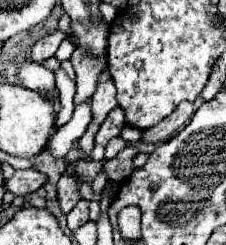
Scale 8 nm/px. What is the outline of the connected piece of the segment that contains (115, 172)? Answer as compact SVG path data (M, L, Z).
M125 147L115 159L107 161L105 171L107 171L109 179L115 181L115 183L127 181L131 177L131 173L133 173L133 159L135 159L137 153L139 151L135 147Z

